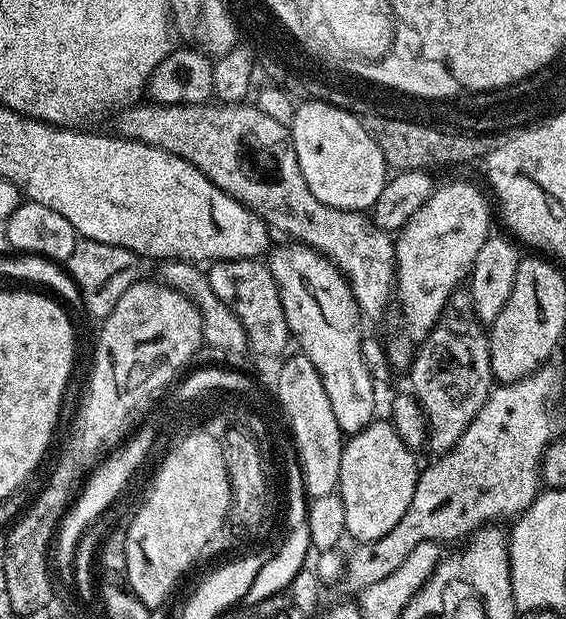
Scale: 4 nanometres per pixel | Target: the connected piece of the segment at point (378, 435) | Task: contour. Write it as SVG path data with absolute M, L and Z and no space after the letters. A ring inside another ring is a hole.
M377 418L361 432L347 437L342 450L338 495L345 510L345 533L365 544L382 538L398 526L416 489L417 453L408 448L388 418Z

